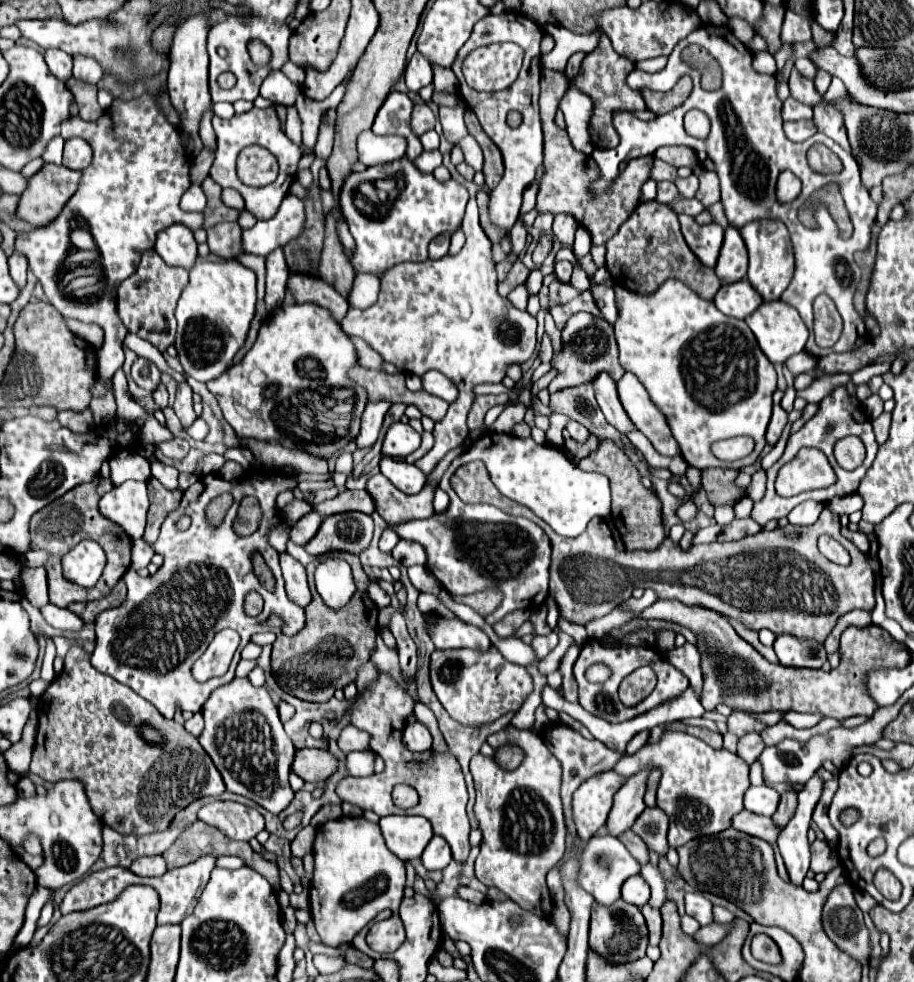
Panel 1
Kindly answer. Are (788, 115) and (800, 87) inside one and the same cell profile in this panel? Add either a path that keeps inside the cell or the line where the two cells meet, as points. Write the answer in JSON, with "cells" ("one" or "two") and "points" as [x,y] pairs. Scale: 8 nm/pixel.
{"cells":"two","points":[[790,96],[794,97],[797,101],[800,101],[802,104],[811,106],[813,108]]}

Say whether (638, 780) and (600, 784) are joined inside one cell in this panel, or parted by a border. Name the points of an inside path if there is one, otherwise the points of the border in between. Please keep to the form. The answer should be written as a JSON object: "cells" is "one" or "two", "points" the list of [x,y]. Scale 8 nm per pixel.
{"cells":"two","points":[[604,827],[606,825],[609,813],[613,808],[614,796],[623,788],[623,785],[628,781],[628,778]]}

